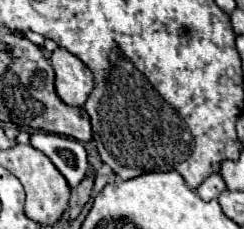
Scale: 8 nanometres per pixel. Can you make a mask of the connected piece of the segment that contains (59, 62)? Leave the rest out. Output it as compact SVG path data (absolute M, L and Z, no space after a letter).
M57 48L49 64L55 70L55 92L67 106L83 106L93 90L91 70L65 48Z

